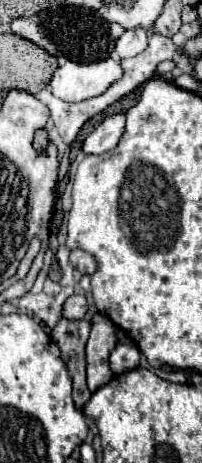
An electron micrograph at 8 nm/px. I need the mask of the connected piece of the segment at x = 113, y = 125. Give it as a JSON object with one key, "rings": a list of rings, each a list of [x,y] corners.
{"rings":[[[125,114],[105,118],[83,142],[85,154],[105,154],[113,150],[125,130]]]}

